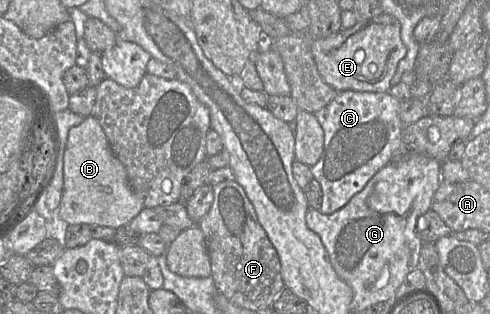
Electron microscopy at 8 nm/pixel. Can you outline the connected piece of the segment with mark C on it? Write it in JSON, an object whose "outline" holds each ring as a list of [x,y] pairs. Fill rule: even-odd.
{"outline":[[[345,90],[338,92],[327,106],[314,113],[324,131],[322,156],[314,166],[310,167],[312,175],[322,188],[321,213],[332,214],[344,207],[381,168],[392,160],[405,128],[399,117],[400,104],[401,102],[389,91],[375,93]]]}

